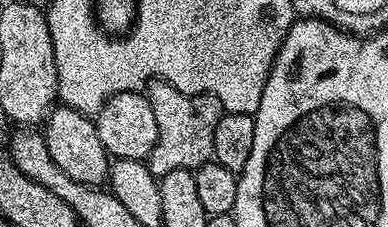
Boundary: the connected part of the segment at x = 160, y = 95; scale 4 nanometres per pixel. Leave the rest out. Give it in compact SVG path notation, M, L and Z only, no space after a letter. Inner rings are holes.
M150 81L146 96L158 122L158 139L146 164L158 179L170 171L179 169L201 169L207 161L213 160L214 127L222 115L220 100L209 93L183 93L165 81Z

